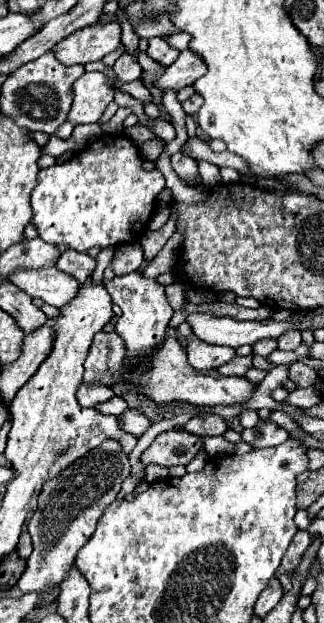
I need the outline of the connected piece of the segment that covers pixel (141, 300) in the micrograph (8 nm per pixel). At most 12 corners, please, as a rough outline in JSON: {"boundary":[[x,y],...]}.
{"boundary":[[141,271],[105,287],[123,311],[125,363],[149,369],[173,309]]}

